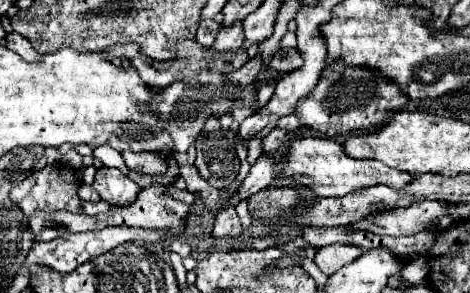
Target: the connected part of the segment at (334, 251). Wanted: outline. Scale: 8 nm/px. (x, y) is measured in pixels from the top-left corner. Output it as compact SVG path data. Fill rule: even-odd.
M330 244L330 246L324 246L324 248L320 248L316 252L314 262L326 276L332 276L336 270L340 270L346 264L350 264L360 254L362 252L356 246L350 246L350 244Z

